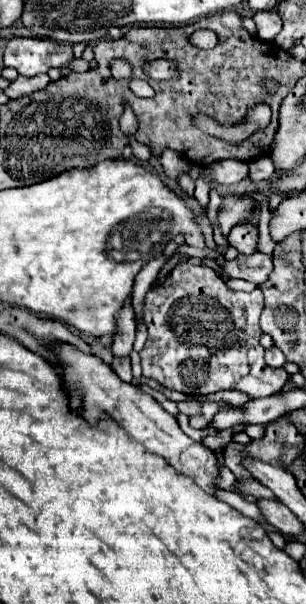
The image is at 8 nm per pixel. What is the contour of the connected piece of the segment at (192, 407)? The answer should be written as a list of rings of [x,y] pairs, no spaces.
[[[194,399],[179,402],[177,404],[179,412],[185,414],[188,417],[194,415],[200,415],[202,405]]]

